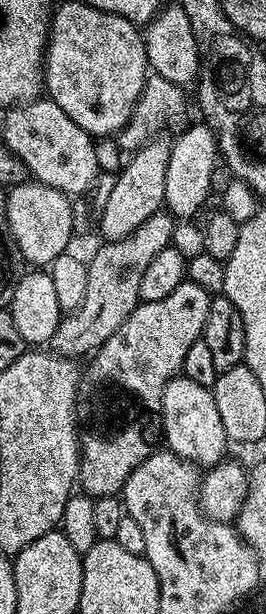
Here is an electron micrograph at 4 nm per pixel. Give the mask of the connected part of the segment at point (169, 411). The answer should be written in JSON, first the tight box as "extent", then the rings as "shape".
{"extent":[161,377,227,469],"shape":[[[174,377],[163,389],[161,398],[161,430],[163,443],[181,459],[198,469],[208,469],[226,458],[227,440],[219,409],[210,388],[184,377]]]}

